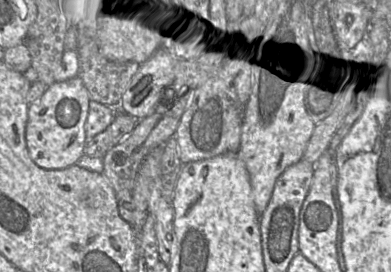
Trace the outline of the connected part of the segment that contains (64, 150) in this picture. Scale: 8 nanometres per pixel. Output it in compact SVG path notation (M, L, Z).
M77 76L50 85L41 98L29 105L26 125L26 145L31 159L41 168L60 170L77 164L85 155L85 131L90 96L82 79Z

